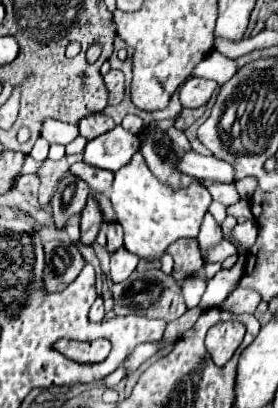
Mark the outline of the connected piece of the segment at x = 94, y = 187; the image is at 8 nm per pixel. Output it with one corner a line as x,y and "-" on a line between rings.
76,162
74,166
70,166
70,172
74,176
82,178
90,186
92,192
108,192
112,186
112,180
114,180
114,172
94,168
86,162

